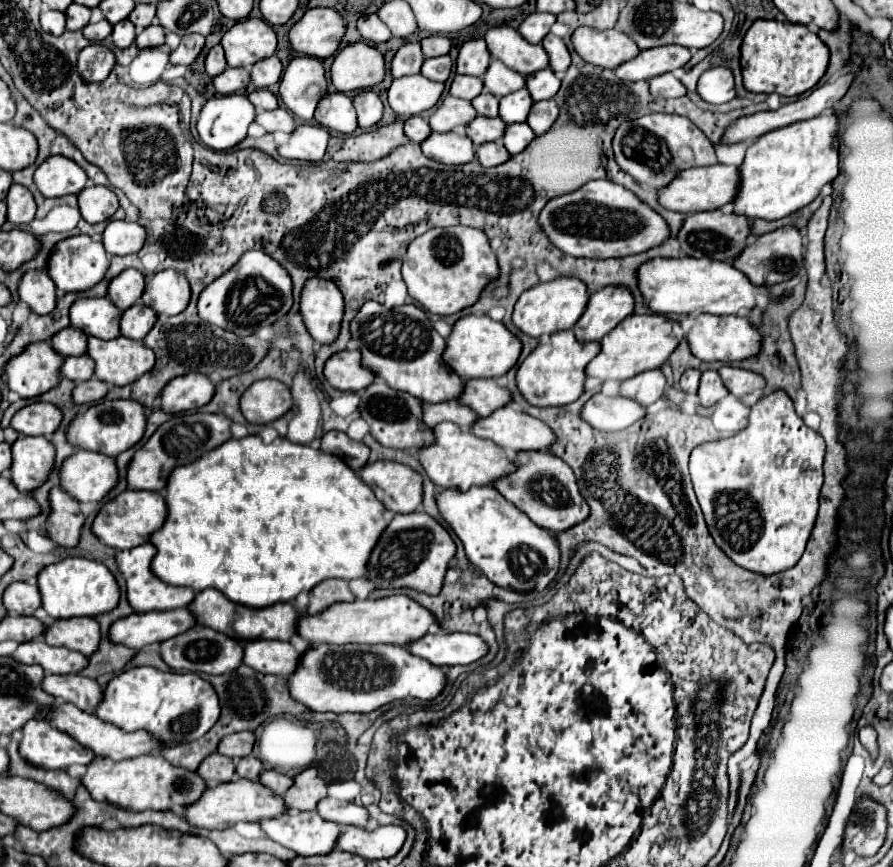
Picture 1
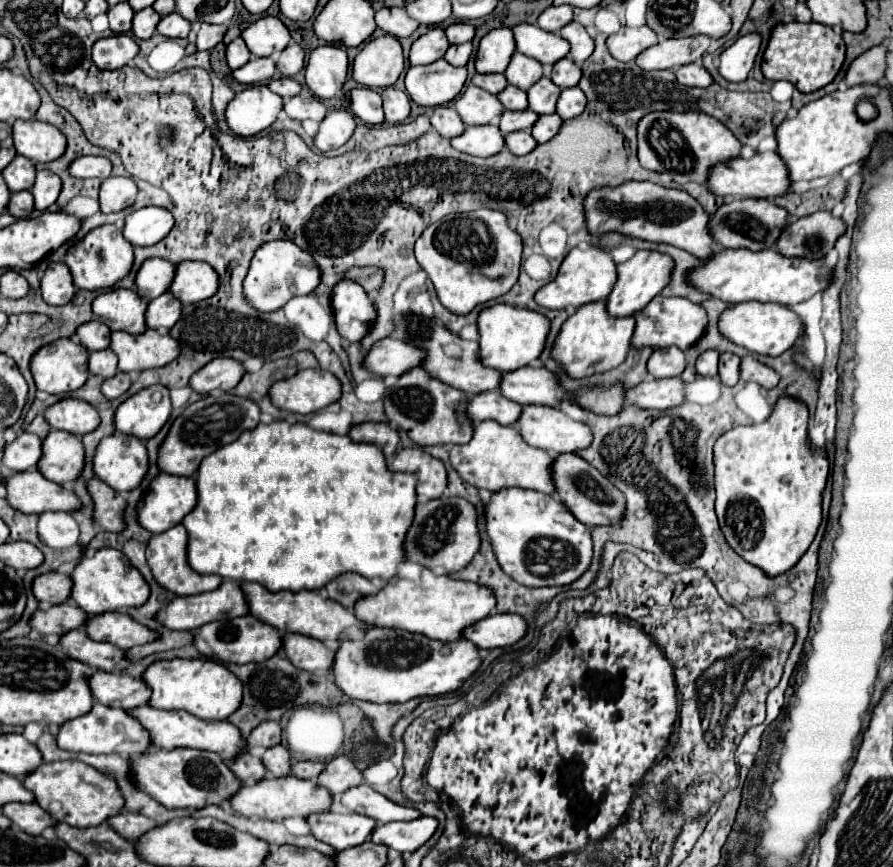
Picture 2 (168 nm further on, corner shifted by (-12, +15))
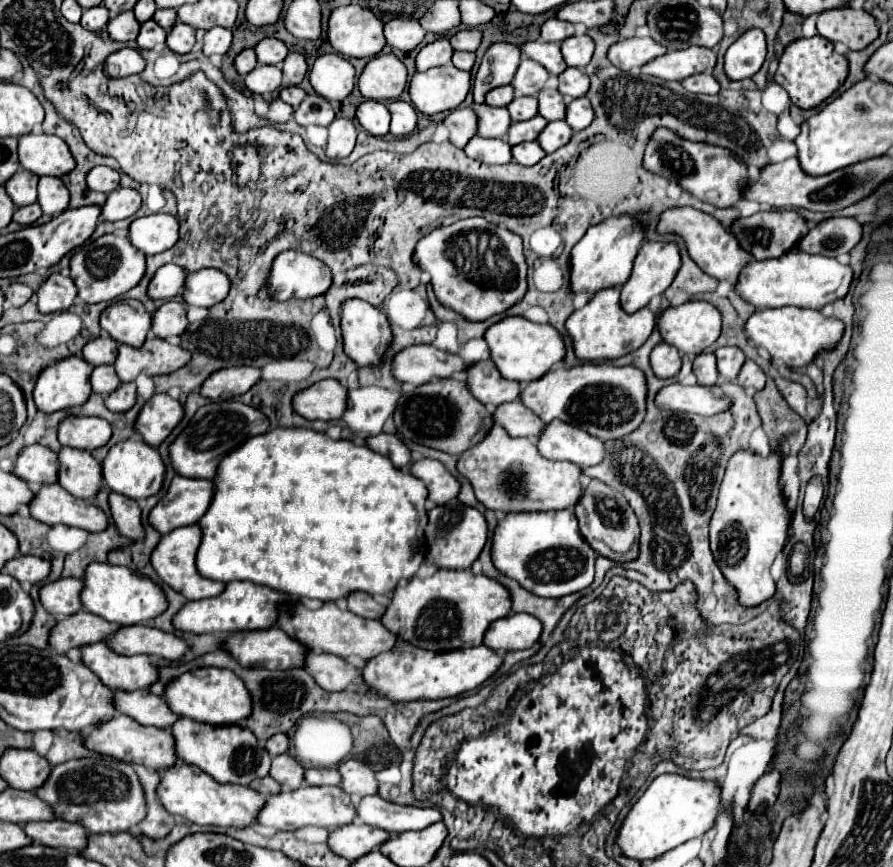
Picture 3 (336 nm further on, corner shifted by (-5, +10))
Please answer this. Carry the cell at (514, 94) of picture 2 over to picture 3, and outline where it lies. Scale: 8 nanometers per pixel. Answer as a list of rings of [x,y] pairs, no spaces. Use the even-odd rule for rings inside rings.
[[[515,97],[511,101],[511,105],[507,105],[507,109],[509,109],[513,121],[527,121],[537,115],[535,97]]]

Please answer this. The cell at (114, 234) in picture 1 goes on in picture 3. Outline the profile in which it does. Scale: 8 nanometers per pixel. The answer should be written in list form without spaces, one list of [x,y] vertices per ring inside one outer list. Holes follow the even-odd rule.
[[[155,213],[139,217],[129,227],[129,241],[145,255],[155,255],[175,245],[179,233],[179,221],[167,213]]]

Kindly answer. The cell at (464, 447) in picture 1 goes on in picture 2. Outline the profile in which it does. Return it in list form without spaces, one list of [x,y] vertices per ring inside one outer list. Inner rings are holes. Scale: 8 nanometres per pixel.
[[[494,420],[476,422],[474,424],[474,438],[468,444],[452,446],[450,450],[450,462],[466,480],[468,484],[498,492],[500,488],[528,488],[544,494],[554,494],[554,478],[552,478],[552,464],[554,456],[550,456],[546,450],[538,450],[528,446],[522,440],[522,434],[514,426],[500,426]]]

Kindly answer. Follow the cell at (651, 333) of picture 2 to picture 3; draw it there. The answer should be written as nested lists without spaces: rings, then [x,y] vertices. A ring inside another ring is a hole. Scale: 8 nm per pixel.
[[[687,301],[677,307],[667,307],[665,311],[657,313],[657,329],[665,343],[677,347],[681,355],[687,353],[703,353],[721,333],[721,317],[717,309],[707,301]]]

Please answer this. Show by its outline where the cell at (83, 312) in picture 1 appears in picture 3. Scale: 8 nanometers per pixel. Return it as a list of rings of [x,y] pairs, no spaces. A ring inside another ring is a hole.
[[[123,299],[111,303],[101,313],[101,329],[109,333],[117,343],[139,347],[143,345],[149,327],[151,327],[151,315],[147,313],[145,305],[135,299]]]

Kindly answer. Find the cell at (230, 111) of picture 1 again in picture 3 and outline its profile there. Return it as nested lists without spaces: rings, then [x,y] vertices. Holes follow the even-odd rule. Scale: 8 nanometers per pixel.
[[[273,99],[273,101],[269,101],[269,111],[261,117],[269,119],[271,123],[285,123],[285,121],[291,119],[291,113],[293,113],[291,105],[283,103],[281,99]]]

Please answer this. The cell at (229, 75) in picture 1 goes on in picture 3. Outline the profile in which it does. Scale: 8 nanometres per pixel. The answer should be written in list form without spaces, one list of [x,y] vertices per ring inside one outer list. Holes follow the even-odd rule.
[[[259,65],[245,75],[245,87],[253,93],[269,95],[283,85],[283,73],[279,65]]]

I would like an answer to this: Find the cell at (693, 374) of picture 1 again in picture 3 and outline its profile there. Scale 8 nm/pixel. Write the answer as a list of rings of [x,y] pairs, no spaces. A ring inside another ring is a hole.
[[[701,353],[693,361],[693,373],[697,377],[699,385],[715,385],[717,383],[717,367],[715,367],[715,355],[713,353]]]

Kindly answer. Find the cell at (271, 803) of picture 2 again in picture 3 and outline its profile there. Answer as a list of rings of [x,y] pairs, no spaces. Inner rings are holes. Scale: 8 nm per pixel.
[[[305,785],[305,787],[295,789],[295,791],[281,791],[277,795],[269,795],[265,805],[257,813],[257,823],[254,822],[244,829],[253,829],[253,831],[259,833],[258,823],[261,823],[261,825],[277,829],[275,833],[288,831],[285,833],[291,833],[295,837],[295,841],[325,843],[327,845],[329,836],[327,829],[335,829],[339,825],[347,825],[347,823],[353,821],[353,817],[355,817],[355,807],[353,807],[349,795],[343,793],[339,787],[309,787],[309,785]],[[305,825],[315,825],[315,827],[305,827]],[[299,827],[303,828],[299,829]],[[319,827],[327,827],[327,829]]]

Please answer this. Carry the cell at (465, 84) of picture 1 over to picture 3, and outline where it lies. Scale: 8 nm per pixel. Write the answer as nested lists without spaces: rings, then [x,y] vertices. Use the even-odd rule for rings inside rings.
[[[503,85],[503,87],[495,87],[485,95],[485,103],[493,105],[493,107],[505,107],[509,105],[513,99],[513,89],[511,85]]]

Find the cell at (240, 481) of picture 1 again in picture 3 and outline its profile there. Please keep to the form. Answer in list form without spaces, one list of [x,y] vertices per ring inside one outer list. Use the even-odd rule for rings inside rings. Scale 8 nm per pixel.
[[[289,427],[289,429],[271,429],[267,433],[255,435],[249,441],[245,441],[235,451],[227,453],[219,467],[217,475],[213,479],[215,483],[215,495],[207,509],[207,513],[199,519],[201,527],[201,545],[197,549],[197,571],[213,581],[229,583],[229,581],[251,581],[257,585],[265,585],[273,591],[283,591],[285,595],[291,595],[293,599],[321,599],[321,601],[335,601],[341,597],[347,597],[351,591],[365,591],[365,593],[391,593],[401,579],[411,579],[419,565],[423,563],[423,525],[427,525],[427,511],[425,511],[425,499],[427,489],[423,481],[417,477],[411,477],[407,471],[395,469],[387,457],[381,457],[379,453],[367,449],[365,445],[355,445],[353,441],[333,441],[325,433],[317,433],[313,429],[303,427]]]

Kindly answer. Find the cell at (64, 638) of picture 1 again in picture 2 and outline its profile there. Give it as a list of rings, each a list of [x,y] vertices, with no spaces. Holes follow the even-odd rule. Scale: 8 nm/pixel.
[[[106,612],[100,616],[90,616],[84,630],[92,640],[110,642],[124,650],[154,642],[158,638],[158,632],[138,624],[126,612]]]

